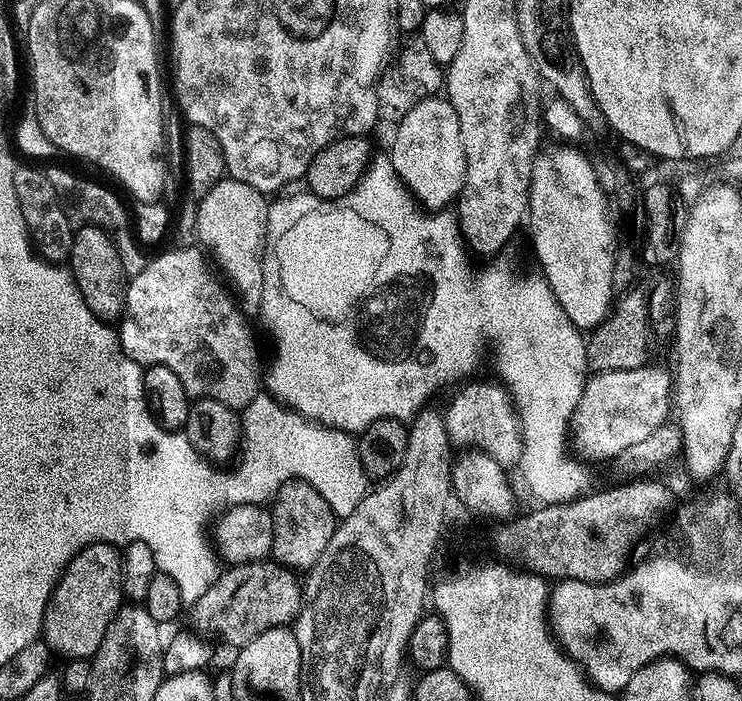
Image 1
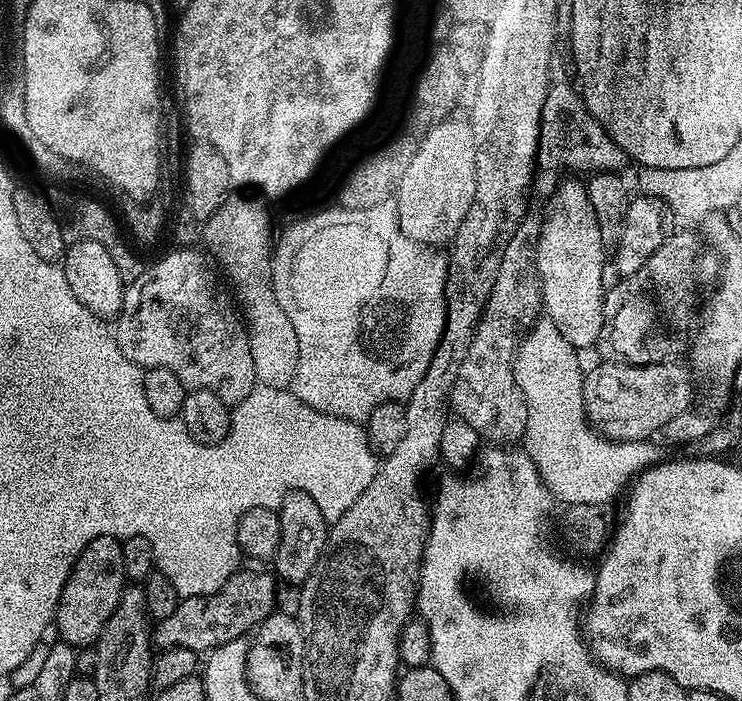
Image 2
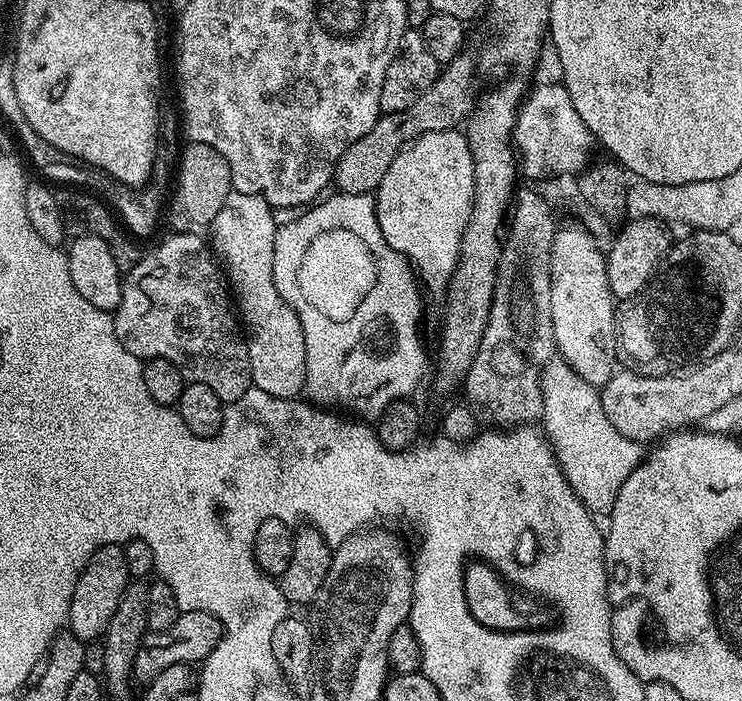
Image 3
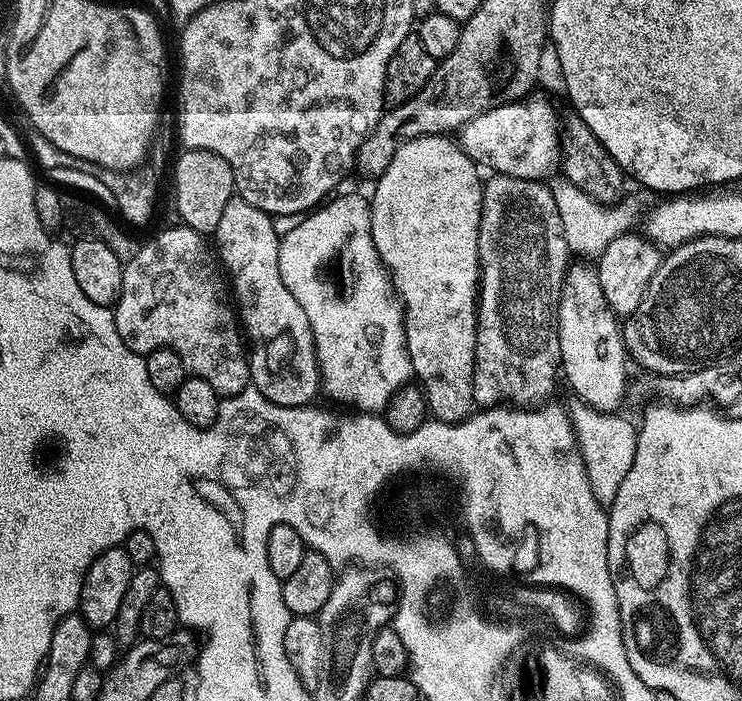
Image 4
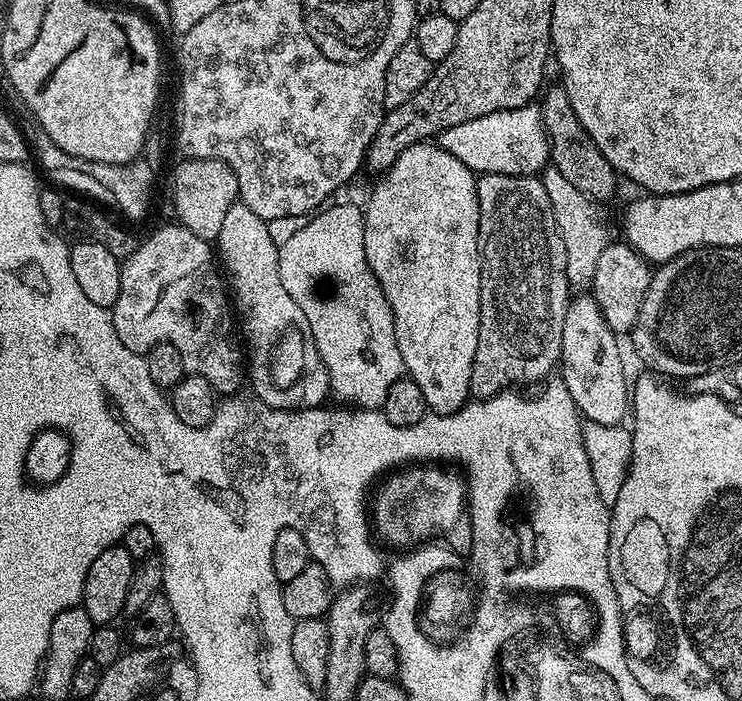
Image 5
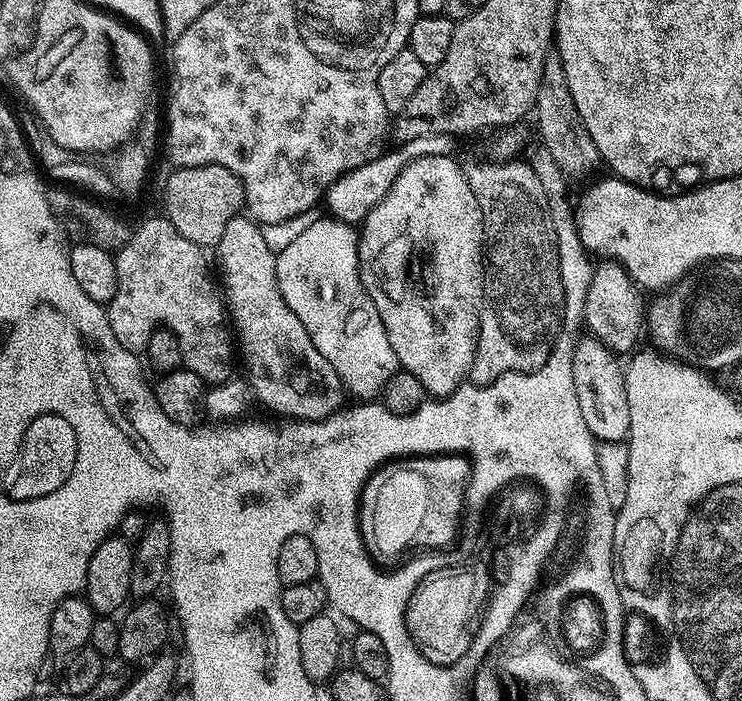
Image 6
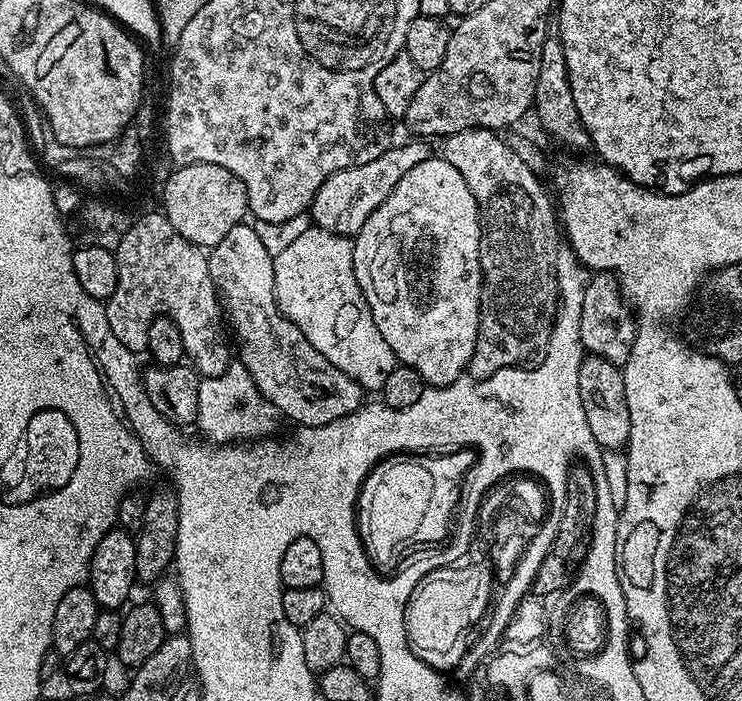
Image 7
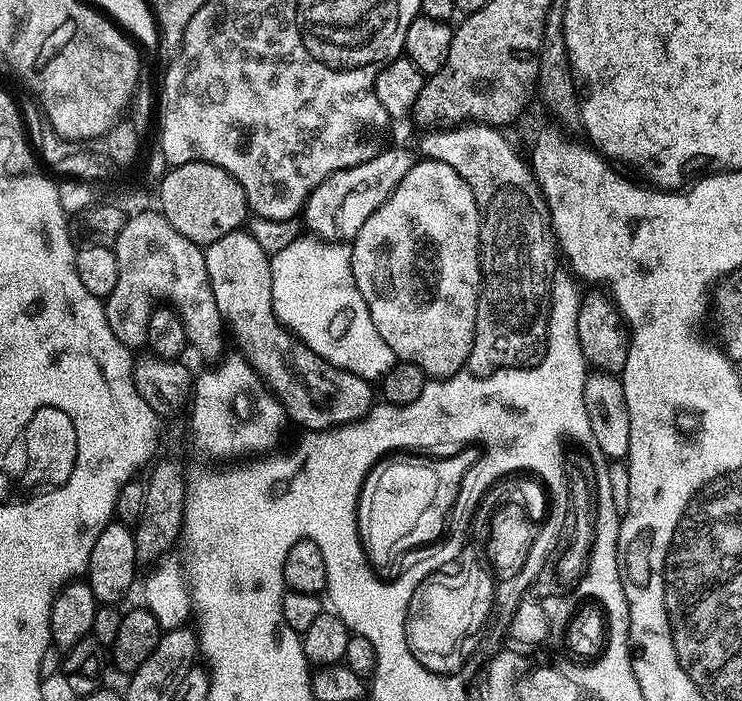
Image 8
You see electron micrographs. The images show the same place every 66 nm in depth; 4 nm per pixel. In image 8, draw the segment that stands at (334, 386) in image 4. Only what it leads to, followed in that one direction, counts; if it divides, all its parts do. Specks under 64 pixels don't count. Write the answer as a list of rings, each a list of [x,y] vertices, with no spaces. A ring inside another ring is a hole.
[[[319,238],[307,239],[292,240],[285,248],[271,253],[272,309],[276,319],[299,343],[314,354],[318,354],[326,363],[369,382],[383,380],[398,361],[394,350],[390,350],[390,346],[386,346],[386,342],[382,339],[382,334],[378,334],[378,326],[374,318],[370,318],[366,298],[362,298],[354,282],[351,247],[344,242],[327,242]]]

